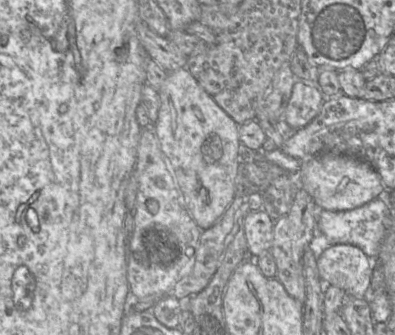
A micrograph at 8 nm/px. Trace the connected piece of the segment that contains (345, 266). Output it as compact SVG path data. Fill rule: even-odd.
M327 245L317 257L317 268L325 285L334 285L348 295L366 298L372 276L372 259L358 247Z

